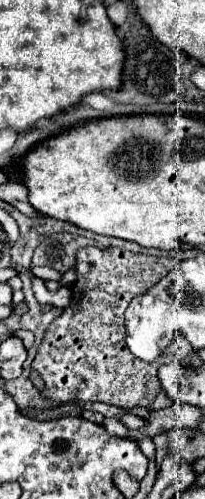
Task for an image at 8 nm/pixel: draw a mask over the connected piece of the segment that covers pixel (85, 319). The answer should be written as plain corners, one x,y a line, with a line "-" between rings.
84,247
78,251
78,281
72,287
72,303
50,325
32,361
32,369
44,379
42,397
48,403
102,401
122,409
146,407
152,411
166,409
174,403
158,383
156,367
140,361
126,347
124,311
136,295
156,285
178,263
180,259
140,255
116,247

